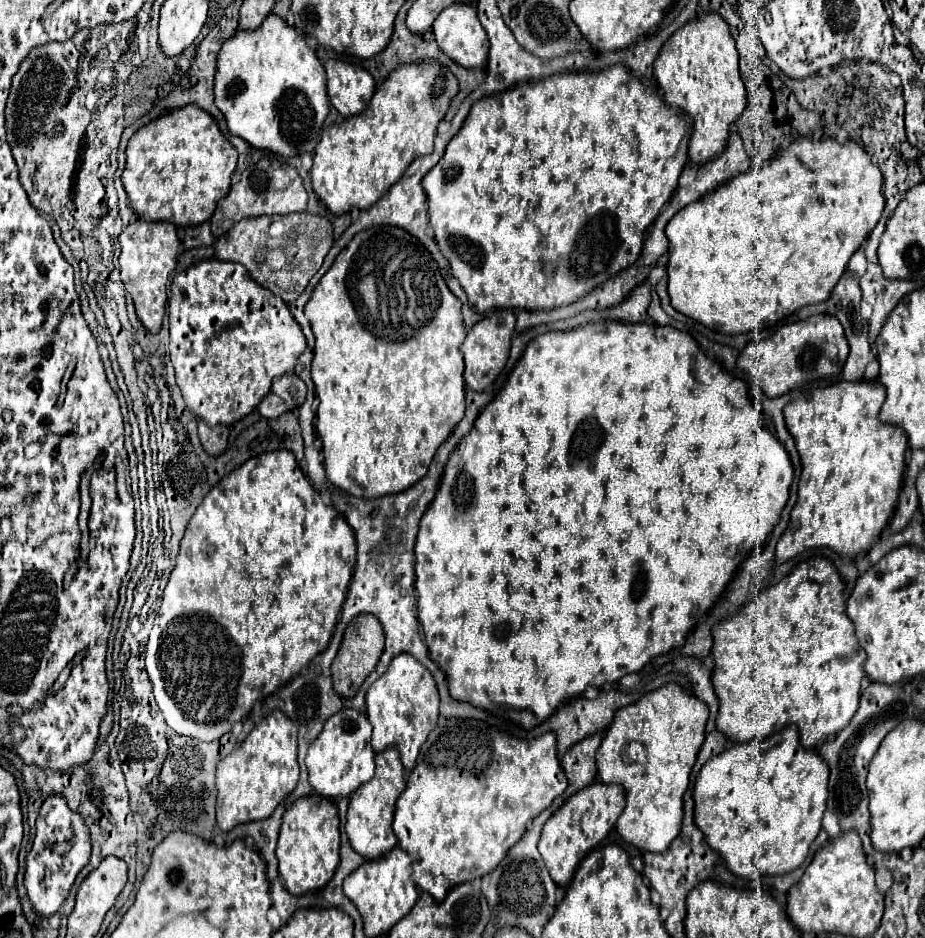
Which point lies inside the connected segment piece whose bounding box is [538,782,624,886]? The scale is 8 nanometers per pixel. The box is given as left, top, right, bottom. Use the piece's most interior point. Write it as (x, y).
(585, 819)

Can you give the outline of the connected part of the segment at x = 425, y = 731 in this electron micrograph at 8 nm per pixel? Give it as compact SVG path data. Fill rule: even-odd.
M398 654L366 692L366 716L374 726L372 748L382 752L386 746L396 746L404 768L410 772L422 744L438 722L438 704L440 698L432 674L412 654Z

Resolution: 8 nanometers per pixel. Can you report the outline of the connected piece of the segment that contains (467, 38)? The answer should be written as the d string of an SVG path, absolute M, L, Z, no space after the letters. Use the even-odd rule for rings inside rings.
M456 2L452 6L448 6L446 10L442 10L442 14L434 20L432 26L434 38L438 42L438 48L454 62L458 62L460 66L466 68L482 68L486 64L488 58L488 38L486 32L476 16L476 10L470 4L462 4Z

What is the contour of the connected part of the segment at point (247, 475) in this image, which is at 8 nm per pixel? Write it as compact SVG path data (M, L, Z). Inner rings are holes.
M288 450L264 452L246 460L240 468L232 470L226 478L226 488L214 486L214 490L202 500L202 506L194 512L186 534L180 544L180 552L176 558L176 568L170 574L170 580L162 594L162 604L156 616L156 624L146 644L146 670L150 682L154 686L154 698L164 714L166 724L182 736L192 736L200 740L218 740L226 732L230 732L232 724L246 718L254 706L254 702L270 696L278 686L286 684L294 674L298 674L316 654L326 650L332 630L338 620L338 612L346 600L348 582L352 578L354 562L356 562L356 540L354 530L350 530L344 516L340 516L332 506L324 504L322 494L312 488L300 466L296 464L294 454Z

